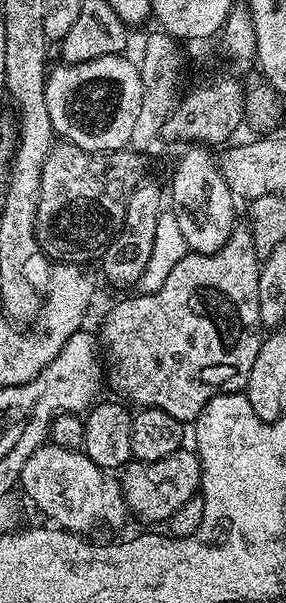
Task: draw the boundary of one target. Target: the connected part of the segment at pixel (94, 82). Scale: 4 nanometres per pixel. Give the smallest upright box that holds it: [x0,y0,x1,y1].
[45,55,143,153]

